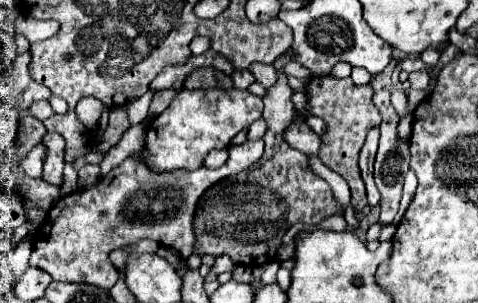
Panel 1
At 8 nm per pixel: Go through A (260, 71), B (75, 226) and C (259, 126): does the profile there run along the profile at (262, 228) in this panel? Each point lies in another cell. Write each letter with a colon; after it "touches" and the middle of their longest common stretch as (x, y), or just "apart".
A: touches (276, 76)
B: touches (216, 183)
C: touches (266, 124)

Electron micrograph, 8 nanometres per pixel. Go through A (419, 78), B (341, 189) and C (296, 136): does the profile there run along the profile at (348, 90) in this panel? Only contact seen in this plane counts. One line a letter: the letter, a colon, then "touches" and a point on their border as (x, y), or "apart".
A: apart
B: touches (339, 175)
C: touches (320, 146)

